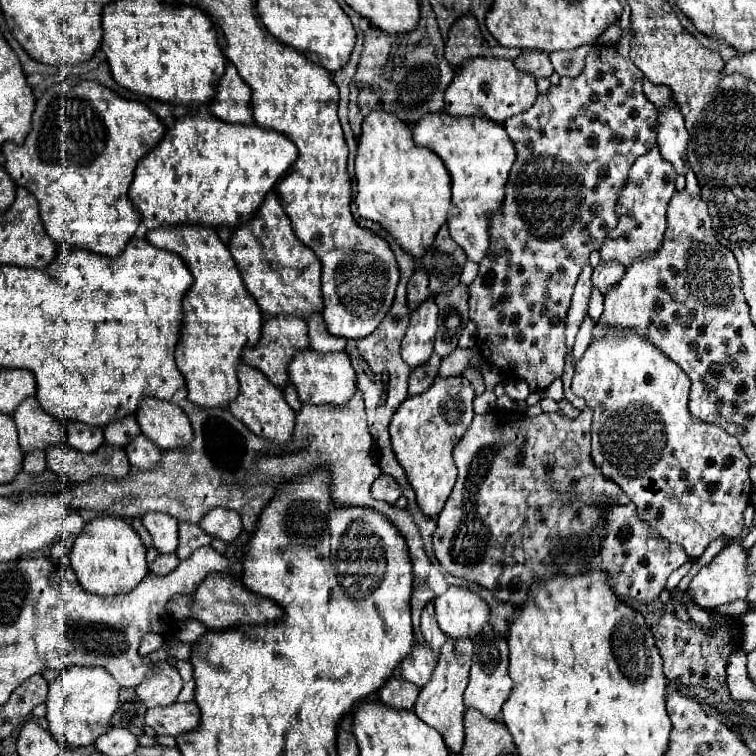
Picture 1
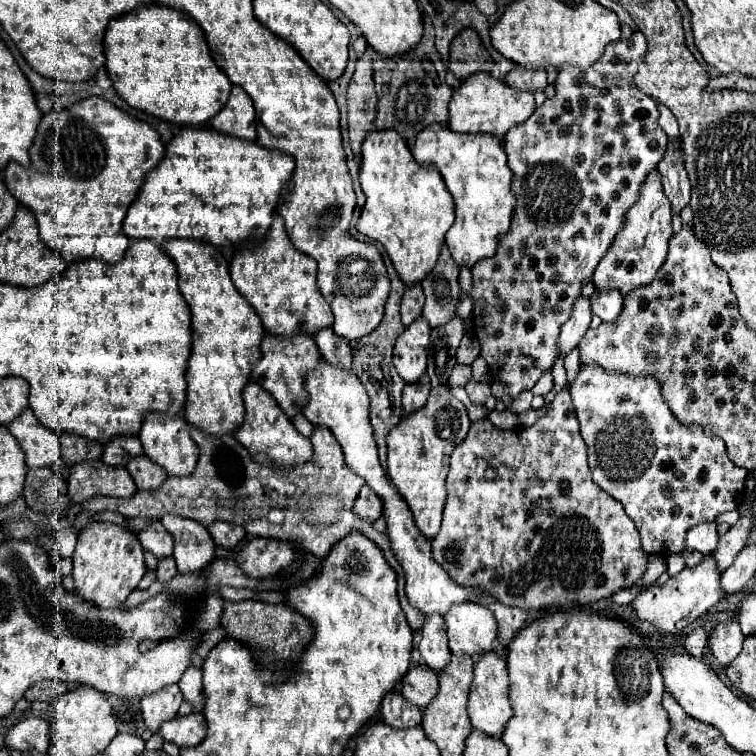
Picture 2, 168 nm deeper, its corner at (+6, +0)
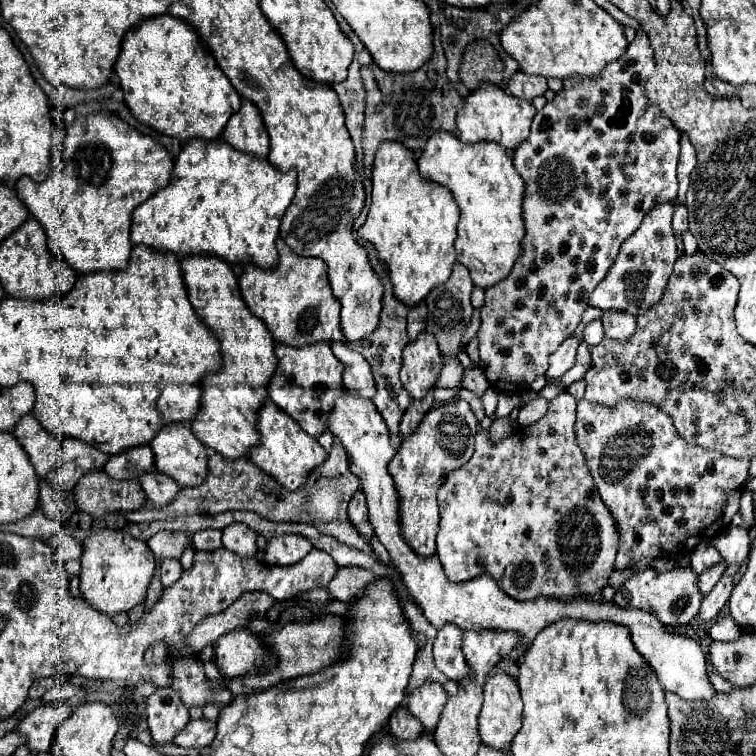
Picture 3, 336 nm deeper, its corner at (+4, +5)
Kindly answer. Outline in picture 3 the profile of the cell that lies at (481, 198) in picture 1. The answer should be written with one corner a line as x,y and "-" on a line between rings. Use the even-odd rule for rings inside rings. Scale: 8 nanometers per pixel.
437,132
427,140
427,146
419,158
419,172
425,180
437,182
441,186
447,186
455,202
459,204
461,218
457,224
457,260
471,272
471,280
479,288
489,288
497,284
499,280
505,280
505,276
511,272
515,260
521,252
521,240
525,236
525,224
523,224
523,196
525,196
525,182
519,176
519,172
513,166
513,158
507,150
503,150
495,142
477,142
477,144
463,144
453,136
451,132

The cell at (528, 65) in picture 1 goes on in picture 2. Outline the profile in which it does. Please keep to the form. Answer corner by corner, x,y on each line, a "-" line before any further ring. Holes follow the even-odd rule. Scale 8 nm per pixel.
517,67
505,75
505,83
511,87
517,87
521,91
535,91
547,87
547,73
543,69
529,71
523,67

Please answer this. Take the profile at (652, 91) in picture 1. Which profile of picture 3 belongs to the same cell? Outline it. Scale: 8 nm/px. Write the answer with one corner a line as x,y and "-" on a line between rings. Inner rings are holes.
681,136
681,156
679,156
679,166
677,166
677,176
679,176
679,196
677,202
685,204
685,192
689,188
689,174
697,164
697,154
687,136

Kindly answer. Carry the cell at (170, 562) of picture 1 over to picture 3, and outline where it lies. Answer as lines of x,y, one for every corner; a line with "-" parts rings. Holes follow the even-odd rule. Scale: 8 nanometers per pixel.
163,560
161,562
161,584
163,584
163,588
169,588
171,584
175,584
181,574
183,574
183,568
181,568
179,560

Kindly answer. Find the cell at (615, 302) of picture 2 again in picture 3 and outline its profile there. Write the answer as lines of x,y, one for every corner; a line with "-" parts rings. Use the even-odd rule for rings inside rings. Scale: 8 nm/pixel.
605,312
603,314
603,328
605,334
611,336
613,340
629,340
635,334
635,318
627,316
625,312

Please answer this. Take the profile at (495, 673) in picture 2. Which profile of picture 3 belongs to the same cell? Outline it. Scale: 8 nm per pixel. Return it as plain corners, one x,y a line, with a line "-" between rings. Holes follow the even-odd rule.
495,670
493,674
487,676
487,682
483,686
485,692
485,702
479,714
479,734
485,746
495,748
495,750
503,750
507,752
511,746
511,740
515,738
515,734
521,728
521,712
523,712
523,702
521,702
521,694
517,688
517,682
507,676
501,670

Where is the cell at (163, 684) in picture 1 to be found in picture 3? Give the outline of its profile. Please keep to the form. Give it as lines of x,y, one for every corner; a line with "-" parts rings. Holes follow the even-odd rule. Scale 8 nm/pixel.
159,688
147,698
147,722
153,742
173,744
175,736
189,722
189,712
173,688

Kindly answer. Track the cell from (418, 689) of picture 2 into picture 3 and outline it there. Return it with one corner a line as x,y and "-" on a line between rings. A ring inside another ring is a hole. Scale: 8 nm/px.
429,682
409,694
409,712
421,720
425,732
433,732
437,728
439,716
447,704
447,692
441,684

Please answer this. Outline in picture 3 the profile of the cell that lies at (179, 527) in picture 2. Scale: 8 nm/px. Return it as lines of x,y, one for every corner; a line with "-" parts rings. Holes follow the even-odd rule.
201,530
193,534
193,548
195,550
219,550
223,548
221,530

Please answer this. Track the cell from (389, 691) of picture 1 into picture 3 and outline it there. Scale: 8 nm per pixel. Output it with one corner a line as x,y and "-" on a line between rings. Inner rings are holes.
397,708
389,718
389,730
399,740
415,740
423,734
423,726
415,716
409,714
407,708

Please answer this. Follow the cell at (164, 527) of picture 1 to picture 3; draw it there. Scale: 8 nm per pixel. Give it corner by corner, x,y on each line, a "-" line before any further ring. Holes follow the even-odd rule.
159,532
147,540
147,546
159,560
181,558
181,554
187,550
187,546
191,546
191,534
187,534
187,532

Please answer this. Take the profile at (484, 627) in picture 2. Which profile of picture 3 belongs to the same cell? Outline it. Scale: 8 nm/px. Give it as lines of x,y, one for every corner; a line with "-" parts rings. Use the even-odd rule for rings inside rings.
465,630
463,654
473,674
487,676
493,668
519,646
517,632
495,632
495,630

